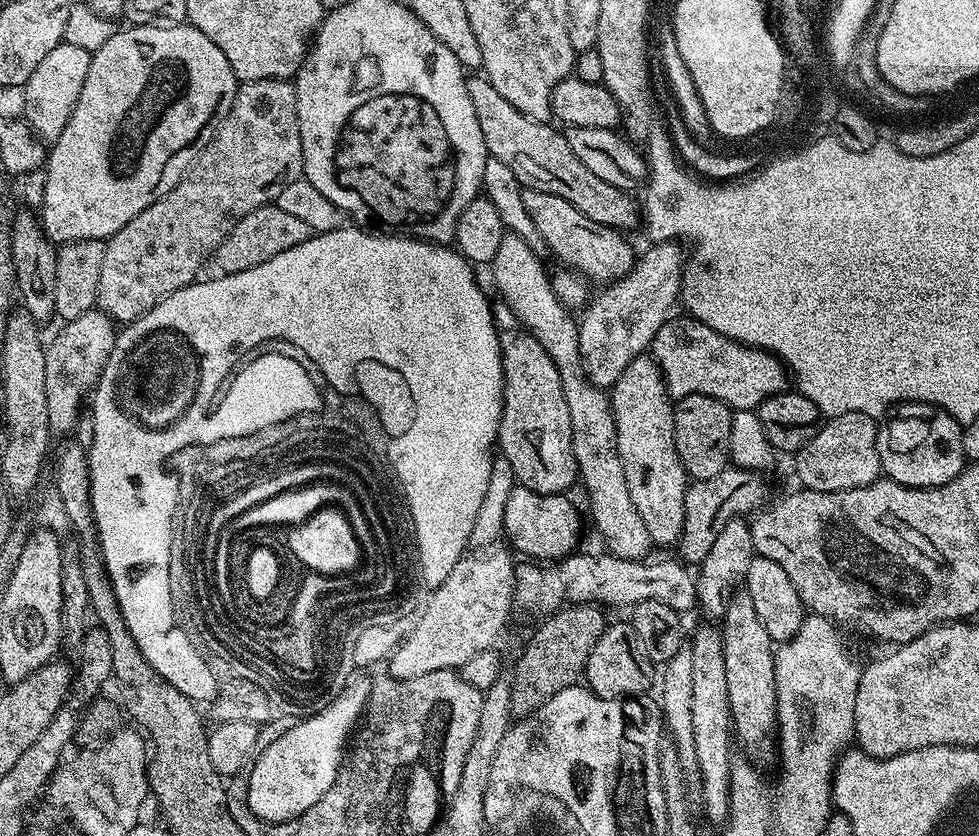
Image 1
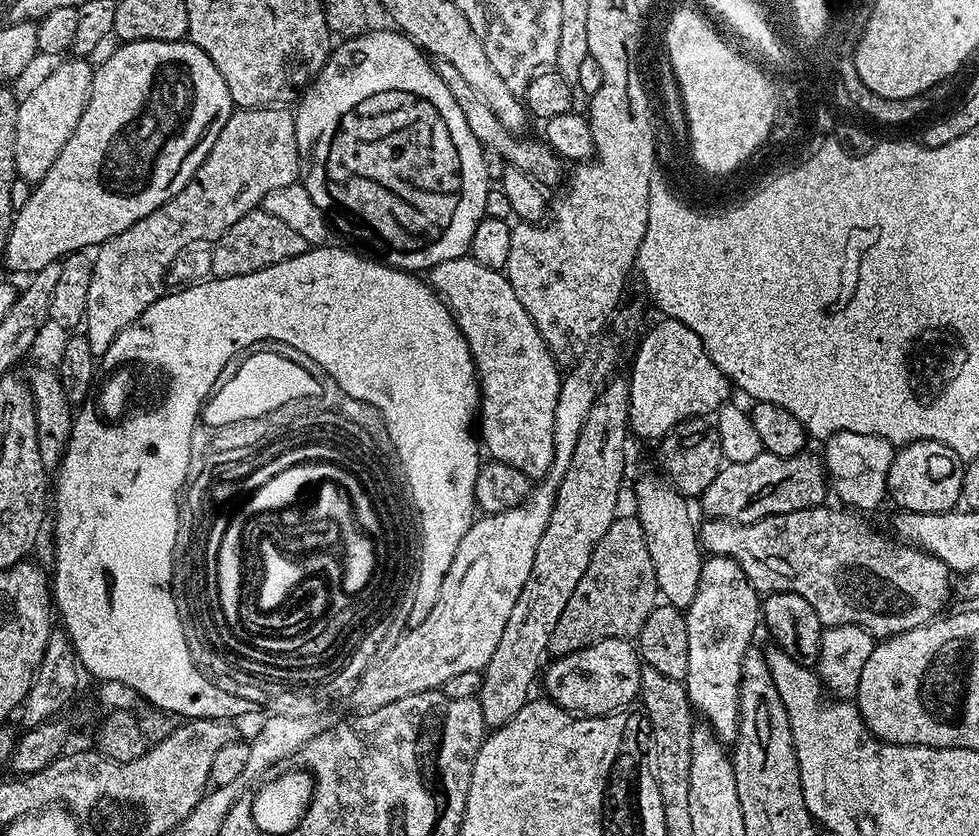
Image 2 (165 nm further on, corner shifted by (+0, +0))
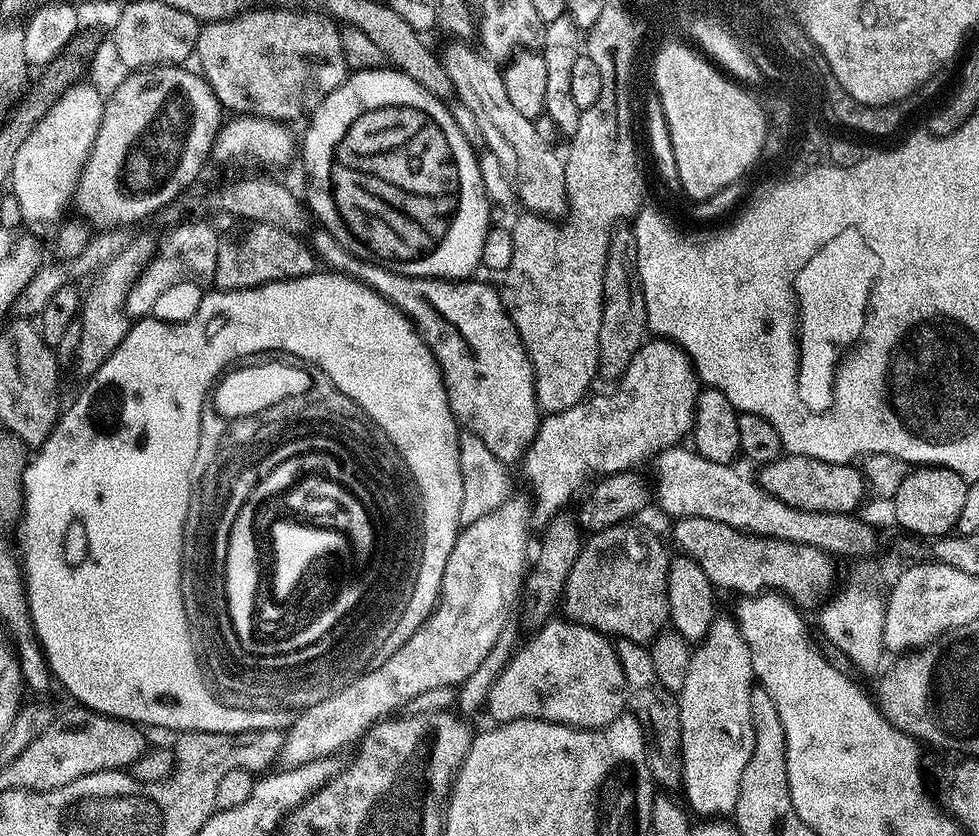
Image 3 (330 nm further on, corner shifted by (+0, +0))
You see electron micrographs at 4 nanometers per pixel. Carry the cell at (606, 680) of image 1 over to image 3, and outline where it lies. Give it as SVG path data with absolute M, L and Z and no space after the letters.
M561 618L561 620L548 620L528 641L521 643L515 649L512 656L508 660L508 665L498 674L497 680L493 684L493 688L489 692L486 712L493 716L496 724L509 724L515 720L545 720L551 724L565 724L571 728L605 728L610 722L614 722L614 718L625 715L626 712L626 674L622 674L622 666L618 662L618 654L616 653L613 641L609 639L603 632L595 632L592 628L587 628L584 624L577 624L575 620Z

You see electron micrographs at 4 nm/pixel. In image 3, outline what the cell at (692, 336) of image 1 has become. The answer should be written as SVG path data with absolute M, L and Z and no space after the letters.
M648 338L645 339L642 347L634 354L634 358L630 362L630 366L626 366L624 375L615 381L616 389L613 392L608 392L605 396L589 395L587 398L580 401L579 404L570 406L564 412L553 412L545 415L540 422L540 429L536 431L536 437L532 440L532 444L524 451L522 467L524 467L524 476L528 479L528 484L532 487L532 498L530 497L530 520L533 525L538 526L537 529L543 530L547 528L551 520L556 519L561 515L564 503L587 482L591 476L593 478L601 478L614 475L616 472L626 472L635 469L635 464L640 464L644 459L655 457L657 454L664 451L666 448L677 447L681 443L680 440L689 435L692 431L692 419L696 413L696 395L700 392L702 384L696 374L696 369L692 366L692 360L684 353L684 349L679 345L672 343L671 340L663 338Z

